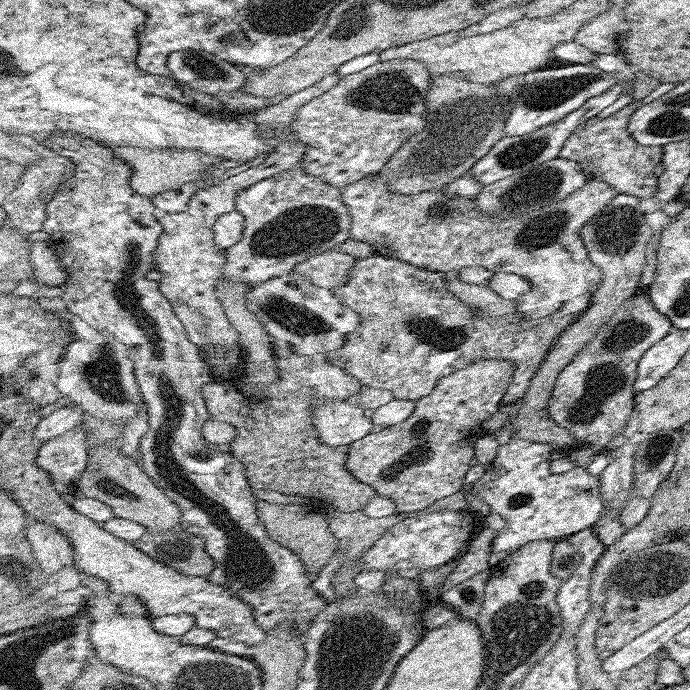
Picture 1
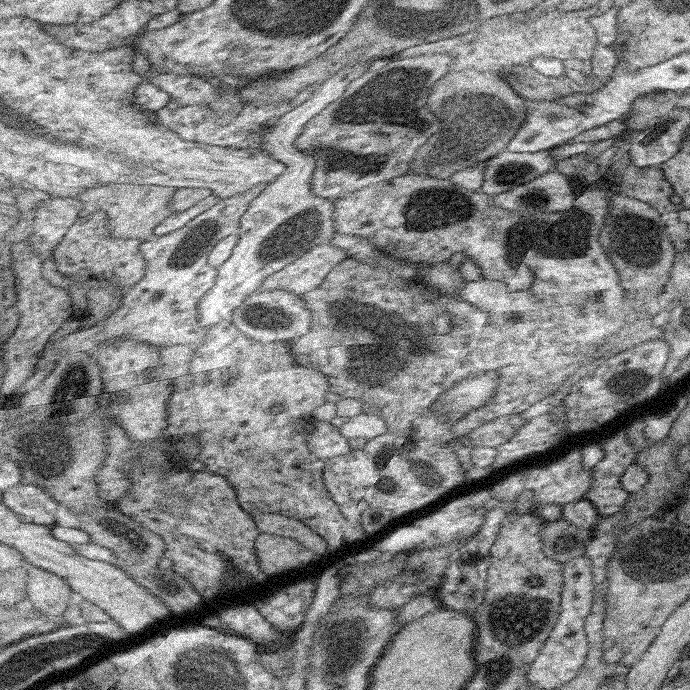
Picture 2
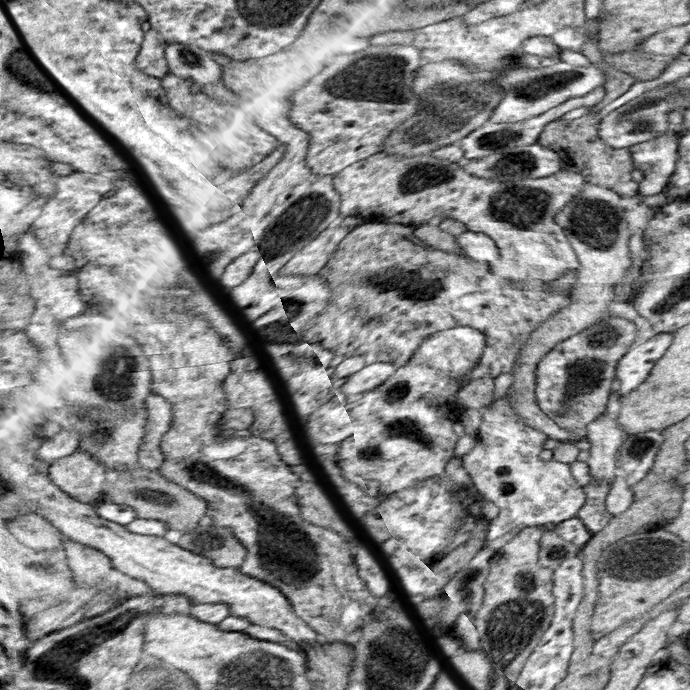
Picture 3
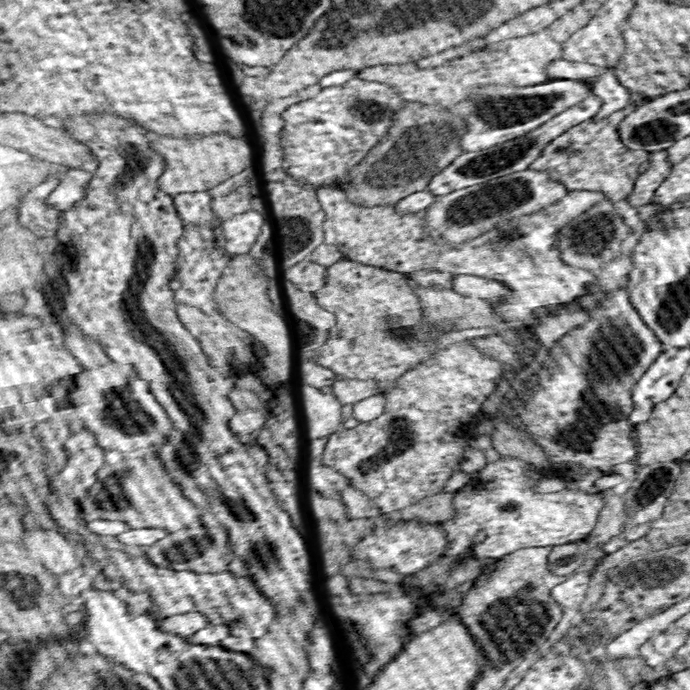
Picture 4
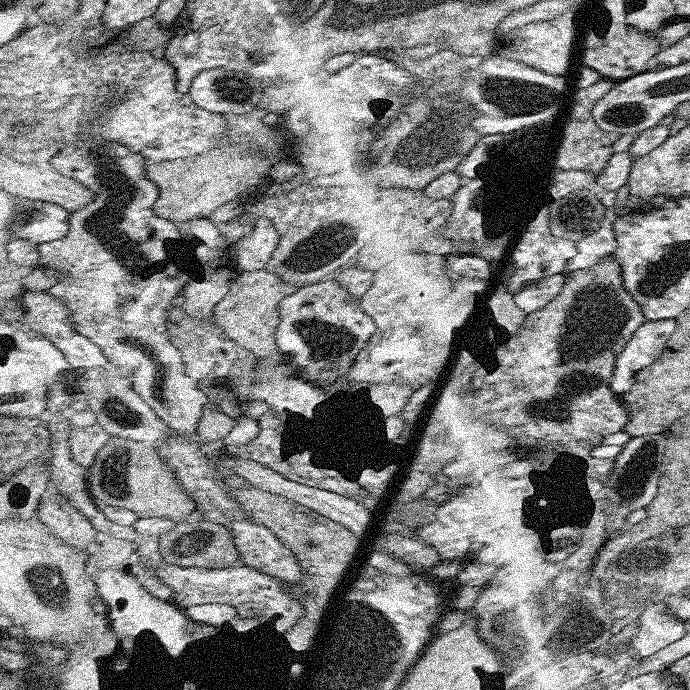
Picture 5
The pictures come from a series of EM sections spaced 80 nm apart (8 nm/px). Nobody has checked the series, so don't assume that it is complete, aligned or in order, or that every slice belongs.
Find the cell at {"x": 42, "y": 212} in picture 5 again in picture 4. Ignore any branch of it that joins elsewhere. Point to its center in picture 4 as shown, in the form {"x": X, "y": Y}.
{"x": 72, "y": 189}

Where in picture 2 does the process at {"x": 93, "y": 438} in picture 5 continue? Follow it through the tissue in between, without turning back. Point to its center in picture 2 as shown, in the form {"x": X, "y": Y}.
{"x": 32, "y": 504}

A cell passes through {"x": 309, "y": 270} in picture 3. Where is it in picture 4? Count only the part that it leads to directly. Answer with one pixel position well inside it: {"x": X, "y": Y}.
{"x": 310, "y": 276}

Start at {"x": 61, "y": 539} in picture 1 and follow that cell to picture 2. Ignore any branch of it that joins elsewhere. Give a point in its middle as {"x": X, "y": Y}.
{"x": 48, "y": 593}

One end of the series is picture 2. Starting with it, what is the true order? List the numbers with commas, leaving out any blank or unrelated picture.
2, 3, 1, 4, 5

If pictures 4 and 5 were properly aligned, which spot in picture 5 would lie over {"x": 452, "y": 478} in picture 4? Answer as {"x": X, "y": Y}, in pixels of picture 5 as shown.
{"x": 433, "y": 484}

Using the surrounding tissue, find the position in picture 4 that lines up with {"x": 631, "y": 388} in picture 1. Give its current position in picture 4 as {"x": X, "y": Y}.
{"x": 628, "y": 419}

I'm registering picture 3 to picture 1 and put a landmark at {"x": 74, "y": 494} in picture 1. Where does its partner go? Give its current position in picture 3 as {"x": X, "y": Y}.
{"x": 97, "y": 501}

